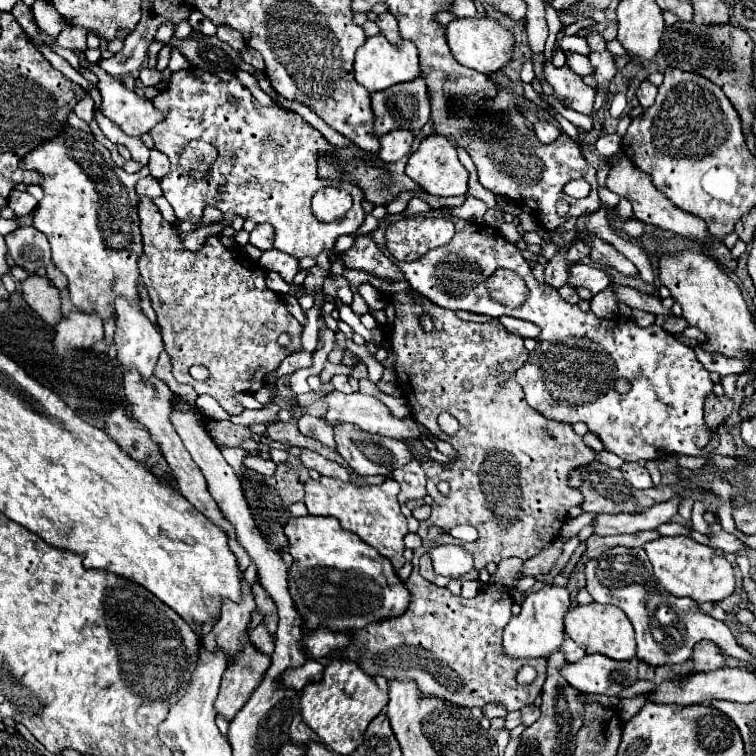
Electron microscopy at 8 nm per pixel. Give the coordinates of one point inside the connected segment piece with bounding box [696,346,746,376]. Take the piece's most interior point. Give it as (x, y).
(723, 366)

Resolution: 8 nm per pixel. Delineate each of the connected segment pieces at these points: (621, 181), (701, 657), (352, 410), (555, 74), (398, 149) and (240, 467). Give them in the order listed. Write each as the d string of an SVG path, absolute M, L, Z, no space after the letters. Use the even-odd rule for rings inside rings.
M620 154L618 160L612 162L610 172L608 172L608 178L606 178L606 186L608 186L612 192L616 192L620 198L626 198L626 200L632 202L634 216L636 216L638 220L642 220L642 222L646 222L646 224L656 224L656 226L660 226L660 228L664 228L664 230L670 230L670 232L674 232L674 234L680 234L680 236L684 236L684 238L704 242L704 248L710 250L714 258L718 258L724 266L732 268L732 270L736 268L736 262L734 262L730 250L728 250L724 244L712 240L712 236L708 234L706 222L704 222L702 218L694 216L694 214L688 214L688 212L676 208L668 198L664 198L664 196L656 190L656 186L654 186L652 180L648 178L648 174L642 172L640 168L636 168L630 158L626 158L626 156Z
M708 640L696 644L692 658L694 658L694 670L696 672L710 672L710 670L718 670L718 668L726 666L722 650Z
M332 390L332 392L326 392L322 396L322 400L326 402L328 410L326 414L322 416L322 420L330 426L330 428L336 428L340 424L356 424L360 426L362 430L370 432L370 434L380 434L380 436L388 436L388 438L396 438L396 440L408 440L408 438L420 438L420 430L414 422L414 418L394 418L388 408L372 398L372 396L366 396L366 394L360 394L360 392L352 392L352 394L342 394L338 390Z
M552 64L544 66L544 76L548 84L554 88L554 98L564 106L580 112L592 114L594 106L594 88L586 86L578 74L574 74L568 66L556 68Z
M392 130L380 138L382 148L378 156L384 162L398 162L400 158L410 154L412 142L414 142L414 134L410 130Z
M220 446L222 450L222 456L226 458L226 462L234 468L234 472L238 474L238 478L242 480L242 472L244 472L244 450L242 448L228 448L228 446Z

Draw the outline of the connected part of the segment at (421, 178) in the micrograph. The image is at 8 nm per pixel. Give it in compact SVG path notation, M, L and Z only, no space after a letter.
M438 134L426 136L420 142L418 150L410 154L406 164L406 174L412 180L416 180L428 194L434 194L434 196L460 196L460 194L466 194L468 190L468 170L460 164L456 148L444 136L438 136Z

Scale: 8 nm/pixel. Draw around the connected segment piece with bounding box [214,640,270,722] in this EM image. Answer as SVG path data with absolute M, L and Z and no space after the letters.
M246 640L244 648L234 658L234 664L226 668L222 676L220 694L216 698L216 714L224 716L228 722L238 714L238 710L248 702L252 692L262 682L270 666L270 656L256 652Z

